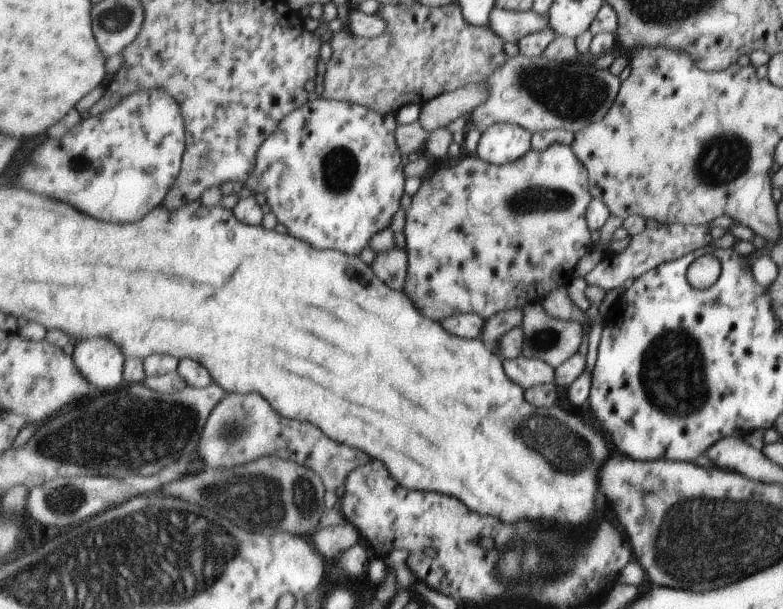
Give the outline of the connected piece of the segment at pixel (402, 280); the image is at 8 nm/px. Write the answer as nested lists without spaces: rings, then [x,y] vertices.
[[[396,247],[385,253],[377,253],[373,269],[393,289],[404,291],[409,278],[408,248]]]

